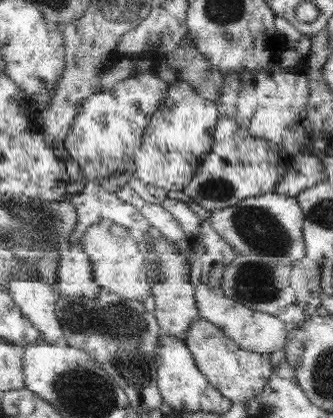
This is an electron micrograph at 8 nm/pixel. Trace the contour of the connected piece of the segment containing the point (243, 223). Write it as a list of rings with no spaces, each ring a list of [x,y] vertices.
[[[273,192],[249,197],[235,206],[209,213],[211,226],[239,255],[268,255],[289,262],[299,262],[306,258],[306,242],[303,238],[306,214],[297,197]]]

